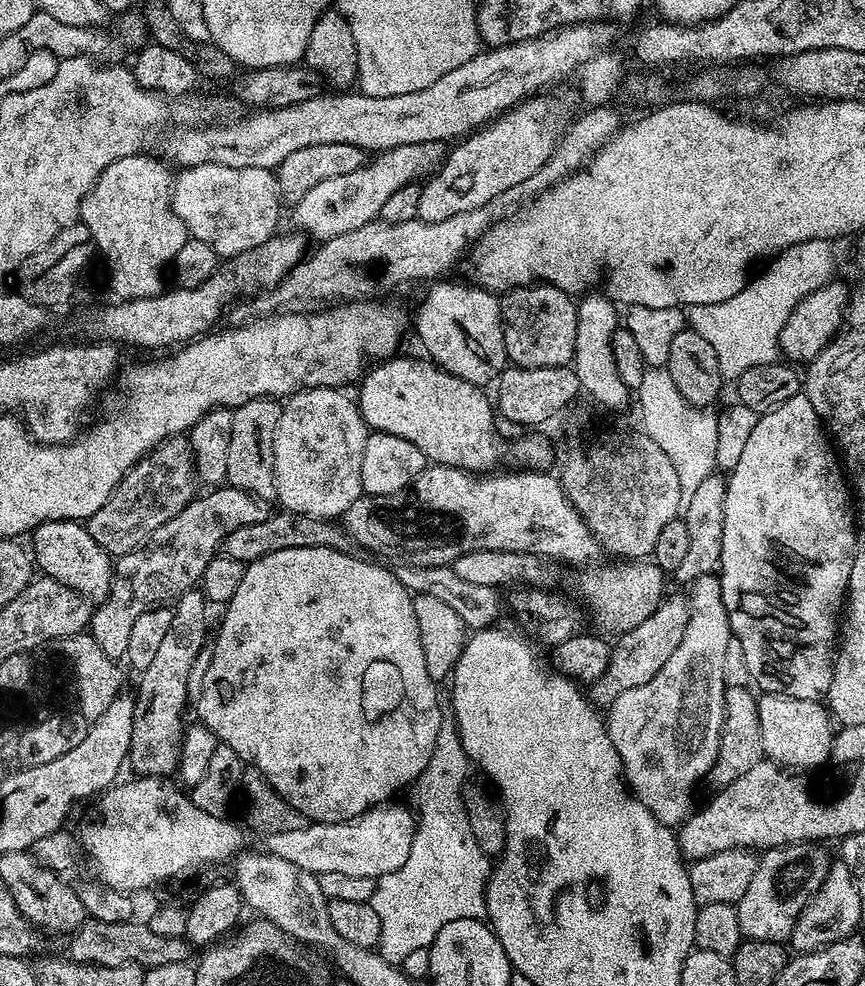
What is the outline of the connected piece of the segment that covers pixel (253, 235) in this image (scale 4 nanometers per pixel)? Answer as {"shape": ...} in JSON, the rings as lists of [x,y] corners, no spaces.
{"shape":[[[203,164],[180,168],[172,182],[172,209],[186,226],[189,237],[206,242],[217,257],[237,256],[254,246],[262,246],[277,235],[282,197],[276,173],[254,166],[214,166]]]}

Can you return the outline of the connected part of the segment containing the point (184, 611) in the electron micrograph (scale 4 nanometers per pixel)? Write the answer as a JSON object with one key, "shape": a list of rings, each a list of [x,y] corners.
{"shape":[[[193,590],[182,594],[172,608],[170,626],[160,649],[150,661],[150,666],[146,666],[146,670],[139,673],[140,693],[135,693],[134,696],[136,705],[132,719],[132,749],[128,752],[133,773],[168,778],[177,771],[180,762],[180,741],[186,727],[186,720],[180,715],[190,703],[190,666],[194,666],[194,658],[206,646],[204,635],[208,632],[208,610],[210,604],[202,591]]]}

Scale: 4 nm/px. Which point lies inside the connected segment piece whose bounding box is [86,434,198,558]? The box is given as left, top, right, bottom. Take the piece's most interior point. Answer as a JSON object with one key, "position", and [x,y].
{"position":[164,481]}

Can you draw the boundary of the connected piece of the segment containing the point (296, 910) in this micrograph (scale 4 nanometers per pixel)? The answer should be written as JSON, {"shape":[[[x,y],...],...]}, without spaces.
{"shape":[[[244,850],[235,857],[236,878],[234,884],[240,890],[243,903],[253,908],[257,917],[274,922],[286,934],[300,941],[305,946],[331,954],[335,948],[348,948],[346,938],[334,930],[330,922],[328,897],[322,894],[320,877],[315,872],[302,870],[302,866],[294,866],[294,862],[286,862],[286,858],[278,858],[267,850],[248,852]]]}

